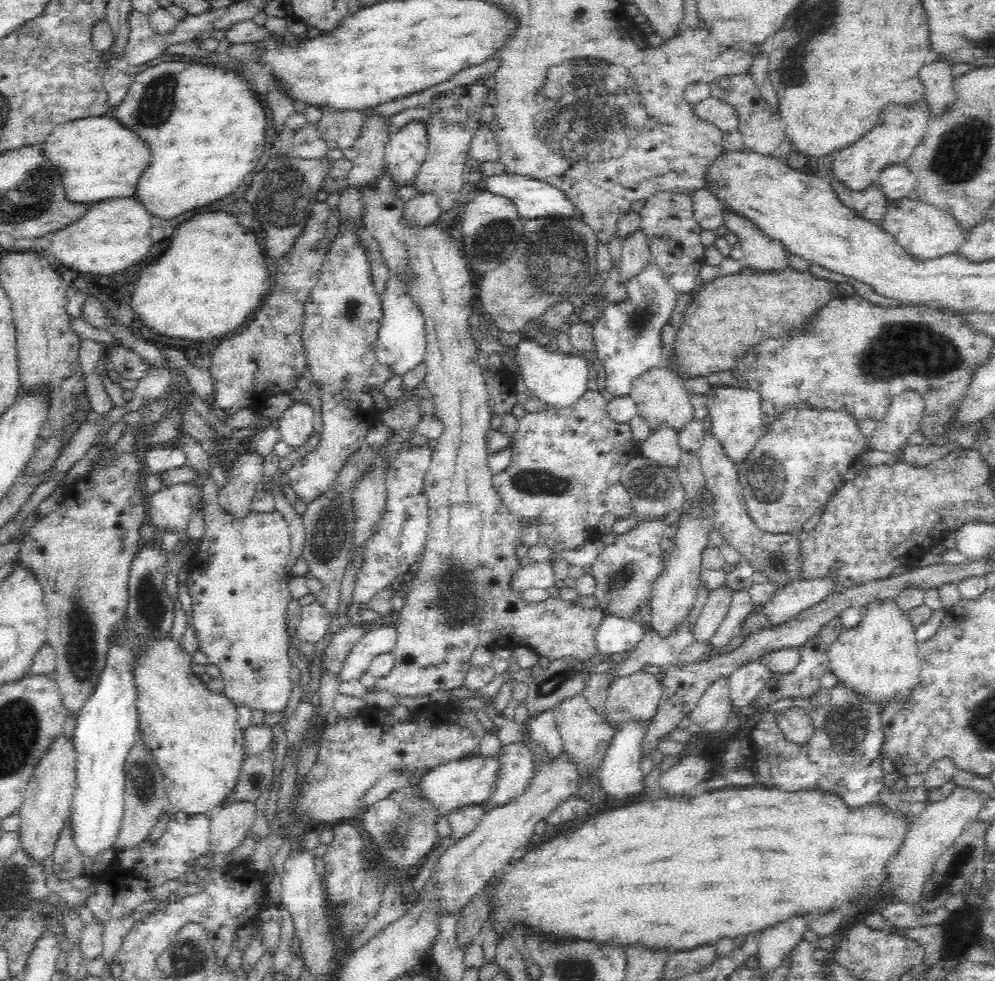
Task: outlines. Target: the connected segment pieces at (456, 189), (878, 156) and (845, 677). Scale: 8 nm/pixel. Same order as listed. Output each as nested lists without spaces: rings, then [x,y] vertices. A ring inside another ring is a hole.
[[[468,84],[458,86],[454,90],[442,93],[428,106],[431,109],[431,117],[427,124],[428,150],[425,162],[422,164],[416,178],[413,180],[414,197],[430,195],[436,201],[440,213],[448,212],[456,206],[460,198],[460,190],[467,176],[465,164],[468,157],[468,144],[474,134],[474,130],[480,124],[480,114],[486,104],[488,88],[480,84]]]
[[[916,103],[911,107],[899,104],[888,104],[884,107],[878,124],[861,136],[849,148],[840,150],[830,166],[830,176],[850,191],[861,193],[865,188],[879,179],[880,173],[889,166],[904,164],[917,148],[926,132],[928,113],[924,103]]]
[[[892,600],[880,603],[871,609],[864,609],[859,623],[852,628],[845,628],[827,653],[828,671],[836,677],[837,686],[842,686],[860,702],[870,703],[882,710],[888,705],[896,705],[896,712],[903,709],[911,698],[914,688],[919,683],[920,665],[917,656],[917,641],[914,629],[908,621],[908,614],[903,615],[894,607]]]

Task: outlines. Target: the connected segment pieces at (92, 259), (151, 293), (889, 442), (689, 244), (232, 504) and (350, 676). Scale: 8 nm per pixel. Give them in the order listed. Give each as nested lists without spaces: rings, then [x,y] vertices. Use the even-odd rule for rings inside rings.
[[[134,198],[92,202],[86,205],[84,214],[78,216],[76,222],[36,236],[37,247],[34,252],[84,274],[108,276],[145,258],[144,254],[150,248],[150,240],[146,236],[148,230],[150,216]]]
[[[204,212],[182,222],[170,236],[170,246],[130,284],[130,308],[152,333],[206,341],[246,324],[269,290],[269,272],[256,236],[226,212]]]
[[[904,391],[895,396],[868,440],[869,449],[891,453],[898,450],[912,432],[920,430],[926,408],[926,400],[916,392]]]
[[[654,192],[640,212],[640,231],[648,241],[652,267],[656,267],[676,294],[691,292],[697,285],[699,267],[704,262],[704,246],[700,241],[701,226],[693,213],[691,197],[678,192]]]
[[[256,452],[238,457],[231,466],[228,483],[218,492],[218,506],[228,515],[244,520],[250,516],[256,483],[262,480],[264,458]]]
[[[393,625],[368,628],[344,658],[342,668],[337,672],[338,683],[360,680],[374,658],[394,649],[395,641],[396,631]]]

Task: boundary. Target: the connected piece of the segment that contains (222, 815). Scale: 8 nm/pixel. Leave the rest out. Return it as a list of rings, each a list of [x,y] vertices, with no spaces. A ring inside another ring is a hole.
[[[249,800],[230,803],[216,814],[209,816],[211,828],[210,852],[228,853],[249,839],[257,806]]]

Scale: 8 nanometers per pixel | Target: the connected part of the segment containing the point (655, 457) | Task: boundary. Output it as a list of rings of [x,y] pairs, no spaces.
[[[660,425],[638,447],[642,457],[650,459],[664,469],[676,470],[682,458],[682,451],[677,443],[678,435],[668,425]]]

